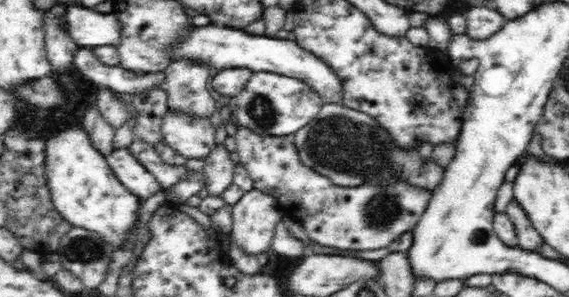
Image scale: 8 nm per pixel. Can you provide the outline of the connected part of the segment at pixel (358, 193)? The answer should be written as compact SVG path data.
M238 127L236 152L256 189L283 200L290 218L305 229L312 241L340 250L384 249L402 233L411 231L427 209L432 192L406 181L388 185L364 184L357 187L335 185L325 176L302 164L292 137L260 136Z

